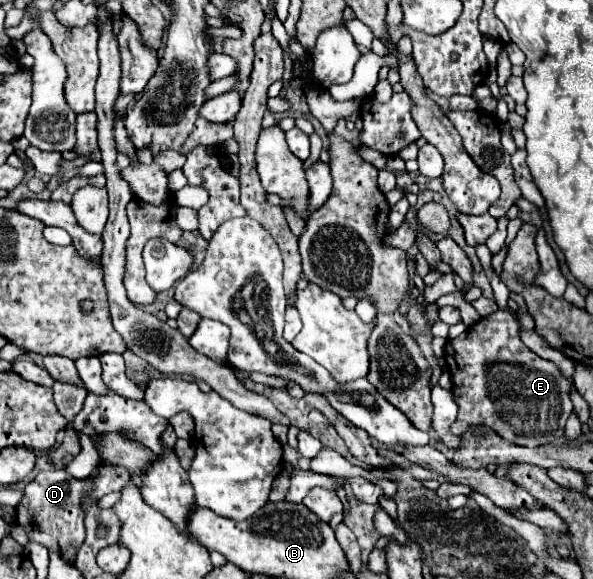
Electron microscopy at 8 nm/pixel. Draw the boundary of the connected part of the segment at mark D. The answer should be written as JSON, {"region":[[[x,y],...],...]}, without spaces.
{"region":[[[96,465],[98,475],[90,475],[86,479],[72,477],[66,467],[42,471],[36,475],[36,481],[30,481],[24,489],[22,501],[16,505],[16,521],[26,529],[26,535],[30,541],[42,543],[46,549],[56,551],[64,561],[74,563],[78,549],[84,543],[86,529],[84,529],[84,517],[86,511],[82,507],[84,499],[98,501],[106,493],[112,493],[116,489],[122,489],[124,483],[130,479],[130,473],[124,467],[108,467],[108,465]]]}

